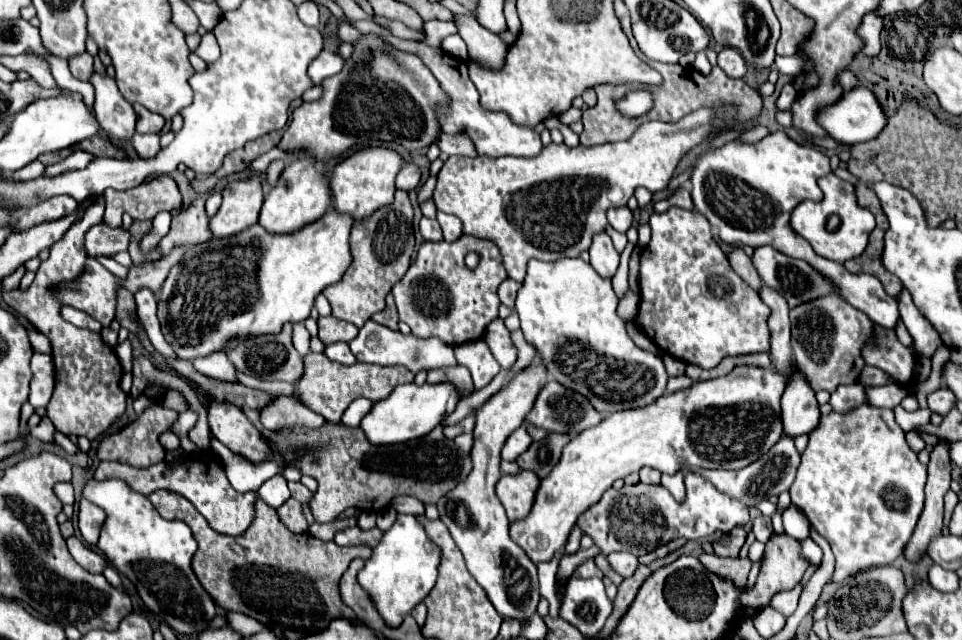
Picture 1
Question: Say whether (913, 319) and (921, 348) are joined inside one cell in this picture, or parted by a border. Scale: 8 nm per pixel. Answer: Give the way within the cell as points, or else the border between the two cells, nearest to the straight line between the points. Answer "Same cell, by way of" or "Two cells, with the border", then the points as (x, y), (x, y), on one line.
Same cell, by way of (919, 334)

